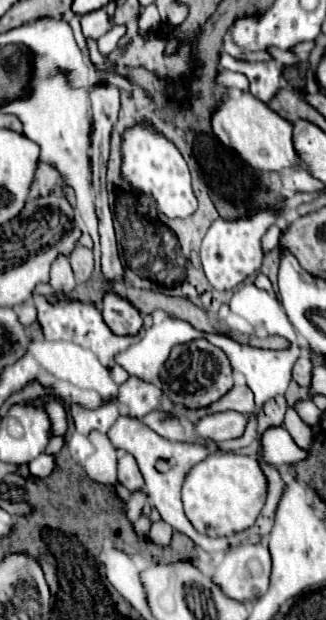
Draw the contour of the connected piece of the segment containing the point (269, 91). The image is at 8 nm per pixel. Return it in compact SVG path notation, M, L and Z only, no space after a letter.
M225 52L220 53L220 66L232 71L245 72L251 82L251 94L263 102L269 102L271 96L283 86L281 66L269 60L236 60Z

